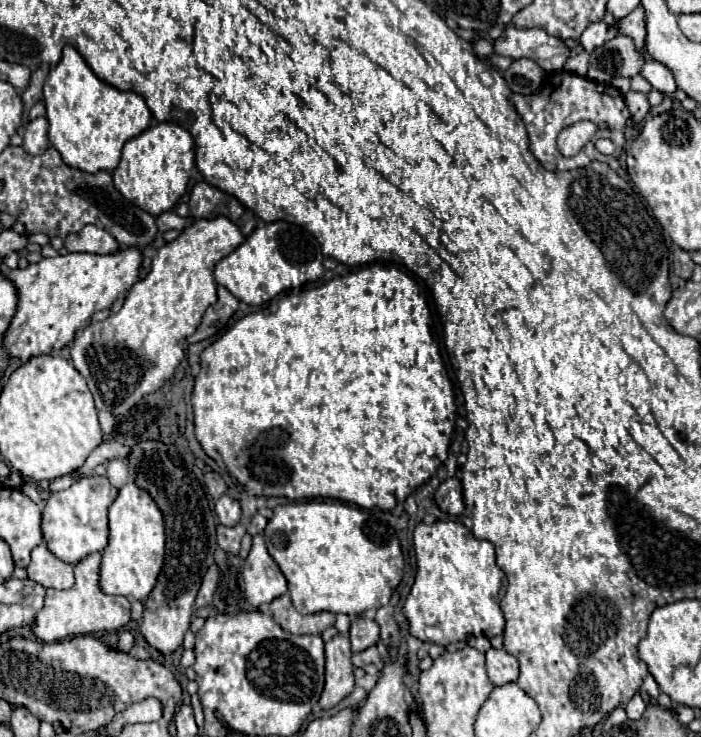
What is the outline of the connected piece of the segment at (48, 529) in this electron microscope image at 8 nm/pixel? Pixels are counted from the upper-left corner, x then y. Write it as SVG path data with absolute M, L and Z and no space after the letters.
M87 476L71 484L67 490L53 492L43 510L43 538L47 548L63 562L77 564L91 552L101 552L107 546L107 510L117 496L117 488L107 476Z

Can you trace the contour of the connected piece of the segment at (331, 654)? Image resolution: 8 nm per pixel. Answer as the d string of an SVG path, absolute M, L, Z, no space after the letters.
M337 634L333 640L325 644L325 688L319 700L321 710L329 710L337 706L345 696L349 696L355 688L353 680L353 664L351 664L351 646L349 638Z

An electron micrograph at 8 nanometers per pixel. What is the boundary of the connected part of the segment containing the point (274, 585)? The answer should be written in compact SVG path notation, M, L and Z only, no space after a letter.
M263 536L253 538L251 552L243 564L245 598L253 608L269 604L287 592L287 580L275 560L269 556Z

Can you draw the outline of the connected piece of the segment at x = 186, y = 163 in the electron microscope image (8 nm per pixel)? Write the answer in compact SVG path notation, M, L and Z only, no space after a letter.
M163 122L147 128L145 132L131 138L123 146L121 162L113 170L113 182L115 182L115 188L123 194L123 198L143 208L145 212L159 216L171 210L185 194L193 166L195 166L193 136L177 124Z

